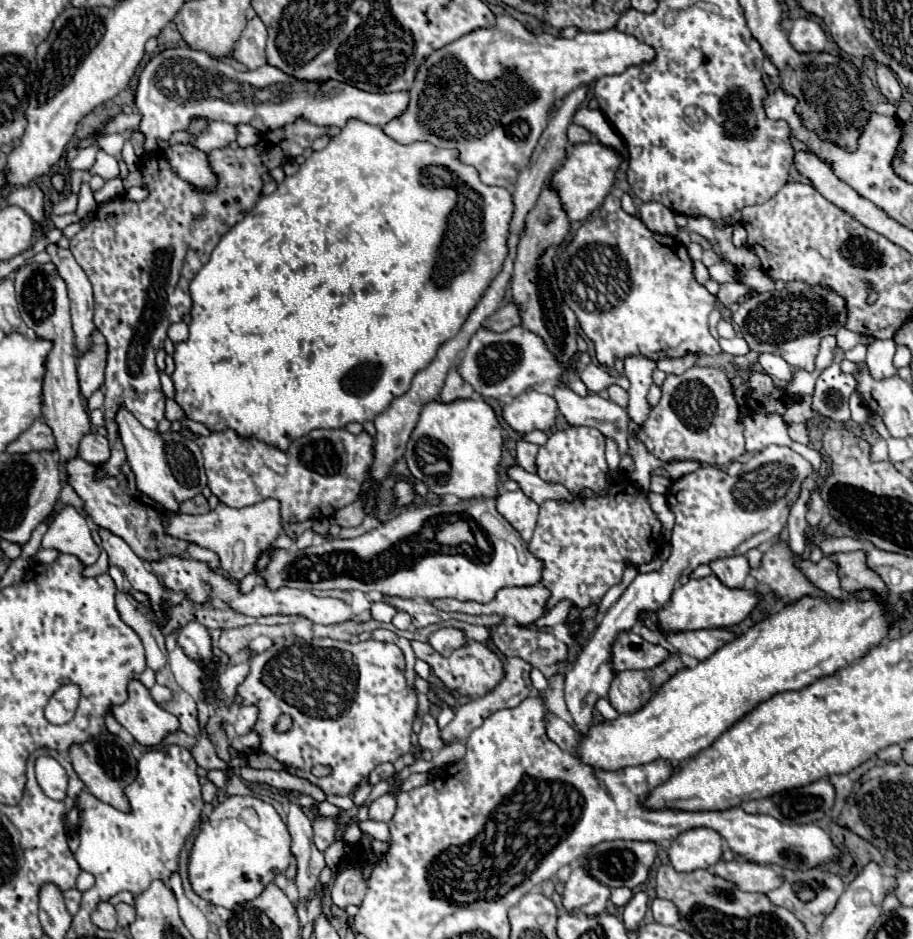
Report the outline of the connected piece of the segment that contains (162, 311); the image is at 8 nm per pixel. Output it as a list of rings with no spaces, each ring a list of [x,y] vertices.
[[[298,119],[280,129],[264,133],[264,141],[268,141],[268,147],[270,147],[268,151],[260,151],[260,141],[258,145],[252,145],[246,149],[238,147],[236,151],[232,151],[228,147],[222,147],[222,149],[210,151],[208,163],[214,175],[218,177],[218,185],[212,191],[200,191],[188,181],[180,179],[176,171],[170,167],[170,161],[162,151],[148,153],[142,157],[142,163],[140,163],[142,187],[148,191],[148,197],[144,201],[132,201],[124,195],[118,195],[98,205],[90,223],[70,239],[70,251],[94,287],[94,325],[106,337],[106,343],[108,343],[108,365],[106,365],[106,383],[104,383],[104,395],[106,395],[104,427],[108,429],[106,437],[108,437],[112,455],[106,463],[102,463],[96,469],[98,479],[118,475],[126,461],[126,451],[122,451],[124,447],[120,441],[120,433],[116,433],[116,425],[114,425],[114,415],[122,407],[128,409],[132,415],[136,415],[136,419],[144,427],[156,427],[164,419],[166,397],[160,389],[160,377],[158,377],[158,367],[154,363],[154,353],[164,345],[170,323],[182,321],[182,315],[190,311],[192,299],[190,299],[188,285],[196,275],[196,271],[208,261],[214,243],[218,243],[220,237],[232,225],[242,221],[252,211],[252,205],[262,195],[262,187],[264,187],[262,173],[268,171],[268,165],[284,165],[292,161],[294,157],[302,155],[304,149],[308,149],[316,137],[326,135],[327,130],[327,127],[316,126],[304,119]]]

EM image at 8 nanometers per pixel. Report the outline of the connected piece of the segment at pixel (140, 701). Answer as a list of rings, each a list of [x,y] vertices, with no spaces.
[[[138,679],[128,683],[128,699],[122,705],[112,705],[110,713],[140,745],[148,747],[158,745],[170,731],[180,727],[172,713],[164,711],[152,701],[150,691]]]

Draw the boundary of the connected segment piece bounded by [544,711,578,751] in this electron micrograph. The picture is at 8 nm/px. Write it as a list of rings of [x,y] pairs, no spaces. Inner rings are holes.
[[[546,713],[544,717],[546,721],[546,735],[550,741],[554,741],[562,751],[570,751],[578,745],[578,739],[576,739],[576,731],[566,723],[562,721],[560,717],[556,717],[554,713]]]

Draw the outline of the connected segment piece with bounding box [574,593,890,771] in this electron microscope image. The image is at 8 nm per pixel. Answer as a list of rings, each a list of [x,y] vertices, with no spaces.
[[[858,593],[856,597],[848,597],[848,603],[838,599],[804,597],[784,607],[780,613],[756,623],[746,633],[720,647],[712,657],[700,661],[696,667],[682,669],[672,675],[636,713],[620,715],[614,721],[592,723],[586,733],[580,733],[580,749],[574,755],[582,765],[602,771],[618,771],[628,765],[646,765],[658,759],[678,765],[710,747],[728,727],[752,711],[758,703],[782,691],[804,689],[816,679],[832,675],[838,667],[860,657],[864,651],[868,651],[872,645],[878,645],[886,637],[888,625],[890,621],[884,617],[884,609],[880,609],[880,601],[876,601],[872,593]]]

